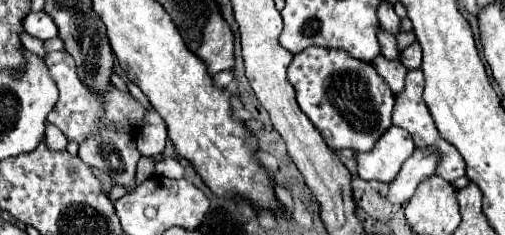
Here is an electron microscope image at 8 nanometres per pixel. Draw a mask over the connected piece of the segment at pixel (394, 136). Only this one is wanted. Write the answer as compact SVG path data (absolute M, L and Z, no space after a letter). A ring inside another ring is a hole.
M391 125L385 135L367 153L355 153L357 173L365 181L385 181L389 183L401 169L403 161L415 151L413 139L405 129Z

